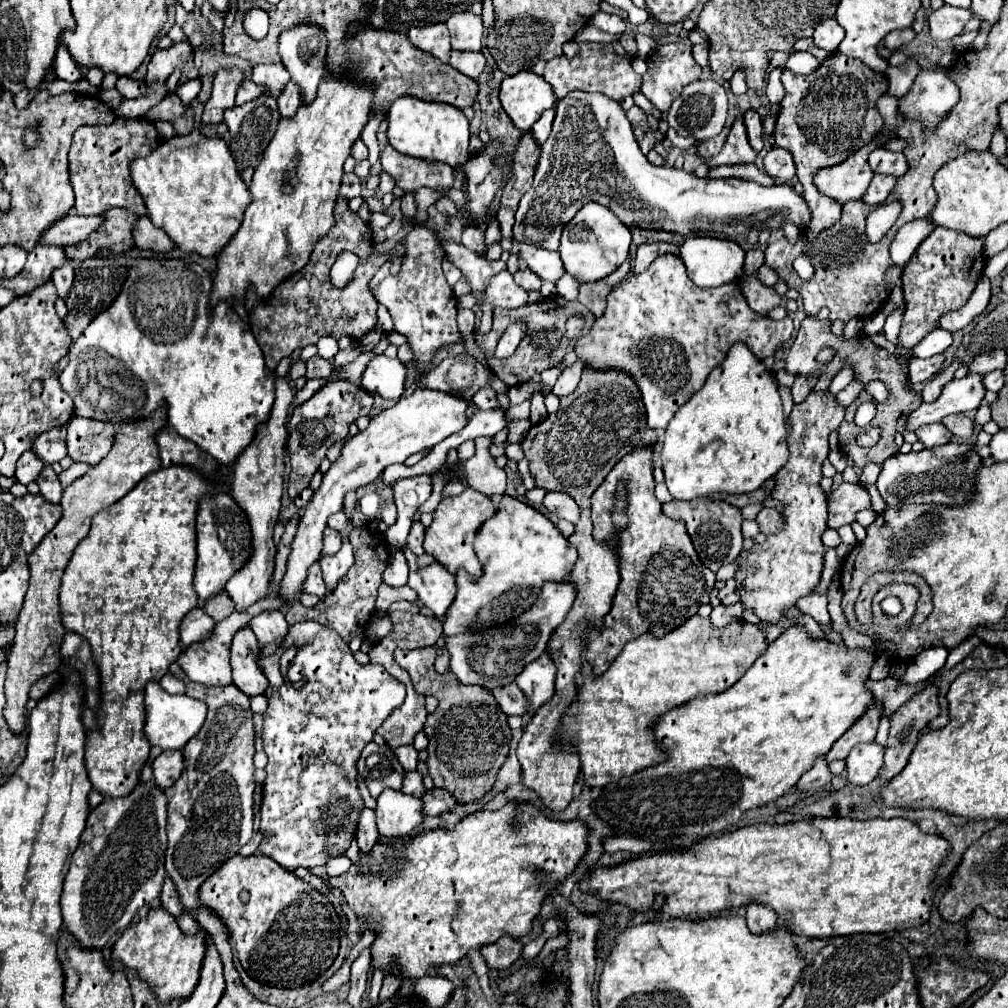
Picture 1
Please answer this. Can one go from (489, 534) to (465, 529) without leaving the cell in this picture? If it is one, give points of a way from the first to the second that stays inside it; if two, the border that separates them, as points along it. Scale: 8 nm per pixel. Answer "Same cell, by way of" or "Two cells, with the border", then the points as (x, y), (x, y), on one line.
Two cells, with the border (456, 575), (460, 569), (463, 569), (471, 576), (482, 576), (483, 567), (475, 552), (474, 541), (481, 526), (495, 515), (496, 510)

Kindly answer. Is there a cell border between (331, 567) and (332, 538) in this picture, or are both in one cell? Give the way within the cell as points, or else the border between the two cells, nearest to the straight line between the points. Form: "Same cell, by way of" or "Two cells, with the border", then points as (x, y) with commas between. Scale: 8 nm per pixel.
Two cells, with the border (320, 557), (336, 554), (341, 549), (343, 536)

